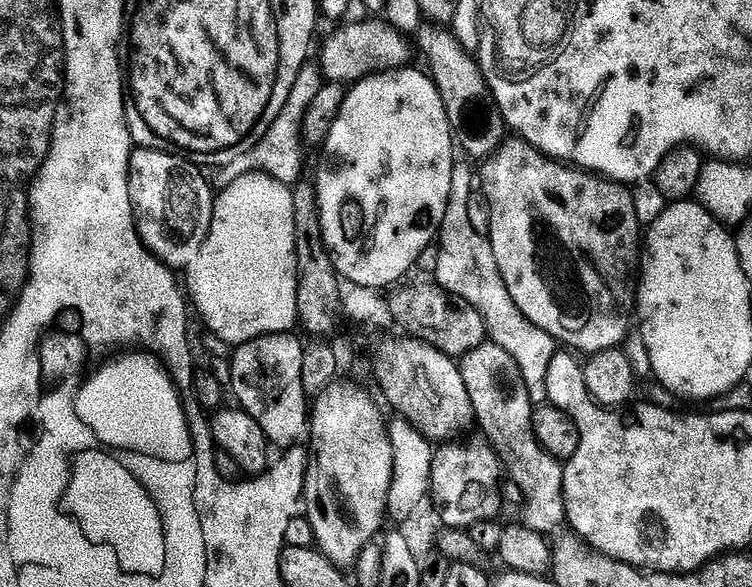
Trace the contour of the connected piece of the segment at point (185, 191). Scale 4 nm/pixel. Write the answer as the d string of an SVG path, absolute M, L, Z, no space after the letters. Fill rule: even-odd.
M136 148L128 163L128 189L132 203L132 217L136 219L136 229L140 240L153 252L158 260L173 270L187 270L190 262L198 258L198 250L202 242L206 242L210 222L212 221L212 206L214 191L208 185L203 171L196 165L182 158L174 158L170 154L162 154L153 148Z

